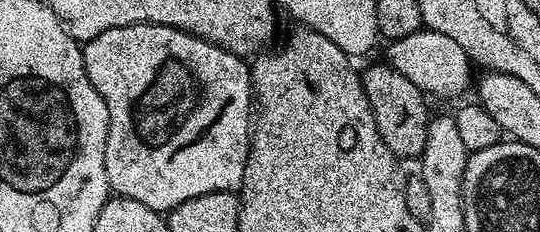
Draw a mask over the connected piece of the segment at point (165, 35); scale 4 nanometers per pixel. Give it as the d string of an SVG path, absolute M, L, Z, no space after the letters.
M138 23L105 29L82 44L85 73L107 102L109 129L105 149L107 186L124 200L166 213L205 193L238 192L243 186L245 161L251 148L253 92L248 60L188 31Z

